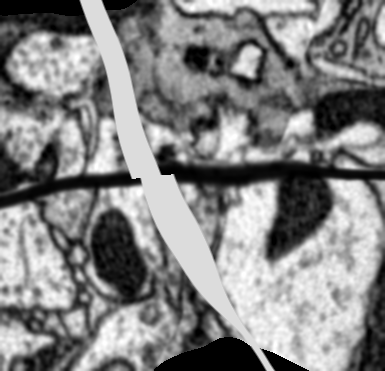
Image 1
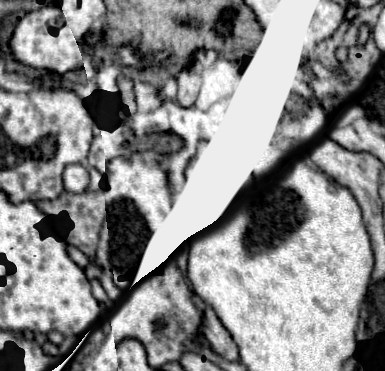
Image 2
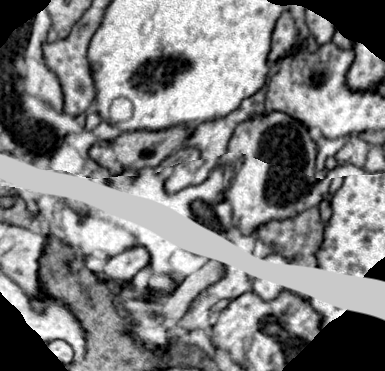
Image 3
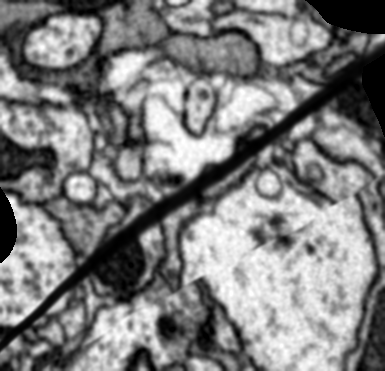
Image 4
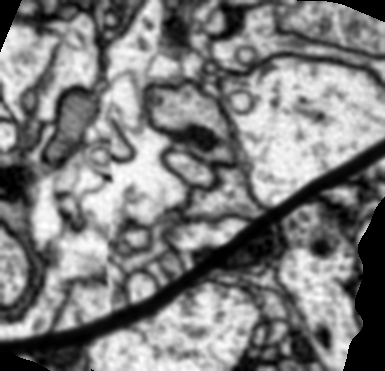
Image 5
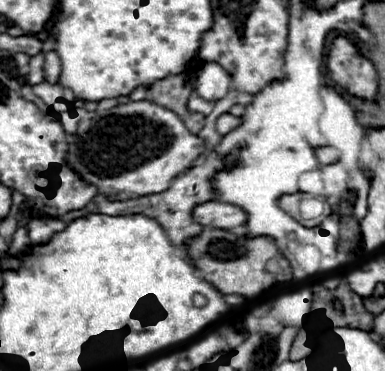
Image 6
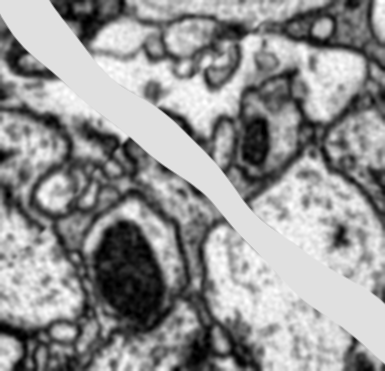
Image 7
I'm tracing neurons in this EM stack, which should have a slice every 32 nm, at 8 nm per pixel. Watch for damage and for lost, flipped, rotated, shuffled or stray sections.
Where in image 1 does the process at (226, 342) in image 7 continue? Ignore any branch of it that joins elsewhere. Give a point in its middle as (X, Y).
(213, 328)

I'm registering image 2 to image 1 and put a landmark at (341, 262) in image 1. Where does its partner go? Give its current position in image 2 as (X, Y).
(325, 277)

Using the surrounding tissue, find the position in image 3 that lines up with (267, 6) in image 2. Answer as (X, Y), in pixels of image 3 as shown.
(21, 250)

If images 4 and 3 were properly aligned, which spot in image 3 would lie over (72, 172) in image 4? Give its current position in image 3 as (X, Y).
(263, 300)

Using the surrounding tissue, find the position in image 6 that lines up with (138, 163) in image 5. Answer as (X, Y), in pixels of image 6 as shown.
(264, 196)

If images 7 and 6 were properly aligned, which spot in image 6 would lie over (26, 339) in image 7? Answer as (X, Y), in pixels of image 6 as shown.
(42, 30)

